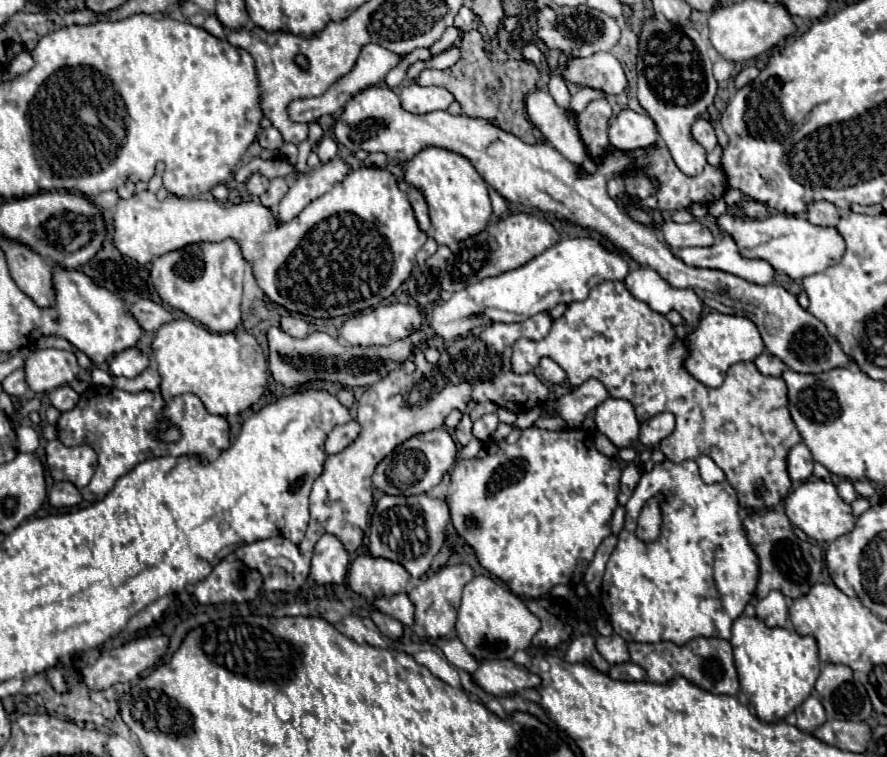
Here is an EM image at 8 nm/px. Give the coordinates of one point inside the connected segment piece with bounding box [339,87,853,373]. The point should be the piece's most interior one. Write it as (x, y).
(537, 176)

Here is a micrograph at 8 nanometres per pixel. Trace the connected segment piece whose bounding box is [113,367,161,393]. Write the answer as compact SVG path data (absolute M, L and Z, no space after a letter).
M147 367L143 373L139 373L137 377L133 379L127 379L127 377L115 377L115 387L117 389L123 389L123 391L129 391L129 393L137 393L137 391L159 391L159 375L157 375L157 369L153 367Z

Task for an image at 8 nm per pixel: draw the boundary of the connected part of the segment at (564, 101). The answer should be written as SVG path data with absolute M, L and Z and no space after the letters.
M555 75L555 77L549 81L547 87L549 87L549 93L551 93L551 97L555 99L555 103L557 103L559 107L563 107L563 109L569 109L571 93L569 93L569 89L567 89L565 79L563 79L561 75Z

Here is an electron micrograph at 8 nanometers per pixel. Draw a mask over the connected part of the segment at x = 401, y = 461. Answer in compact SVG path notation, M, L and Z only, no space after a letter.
M439 429L439 441L427 441L423 437L411 437L405 443L401 443L391 455L387 455L373 473L373 487L387 493L387 495L419 495L427 493L433 487L437 487L443 479L443 475L451 469L457 457L457 445L453 443L453 437Z

